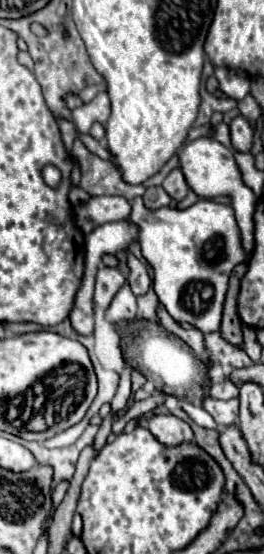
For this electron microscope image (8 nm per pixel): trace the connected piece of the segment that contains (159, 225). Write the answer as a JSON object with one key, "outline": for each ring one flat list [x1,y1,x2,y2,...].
{"outline":[[135,198,131,206,129,218,137,226,141,254,153,268,153,290,161,306,177,322,187,322,203,334,217,332,229,274,235,264,247,260,231,206,199,200,185,210,169,206,149,210,143,198]]}

